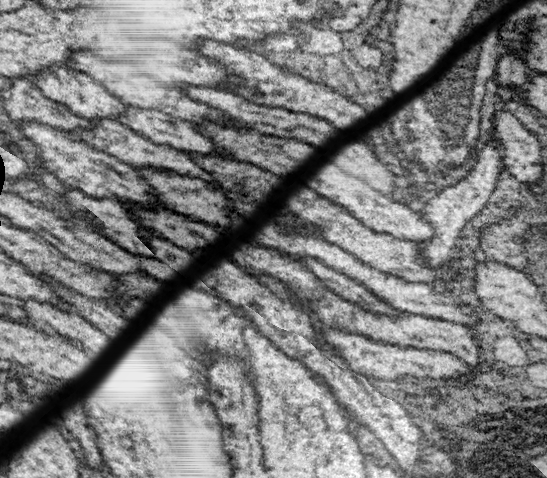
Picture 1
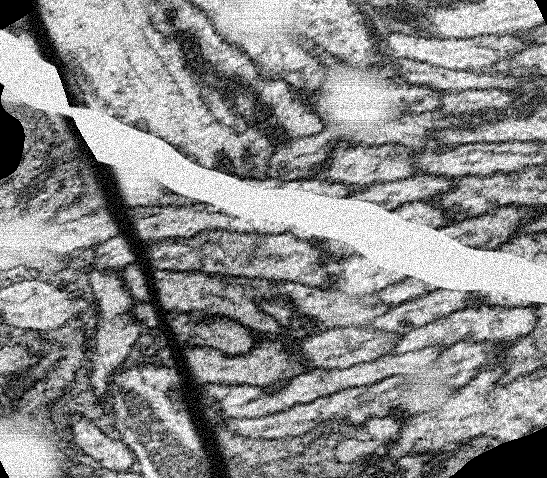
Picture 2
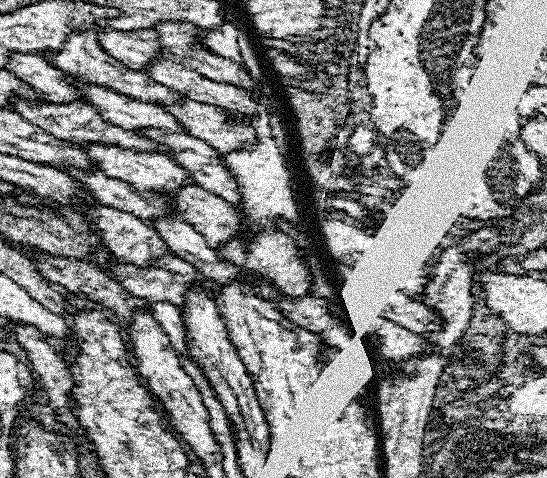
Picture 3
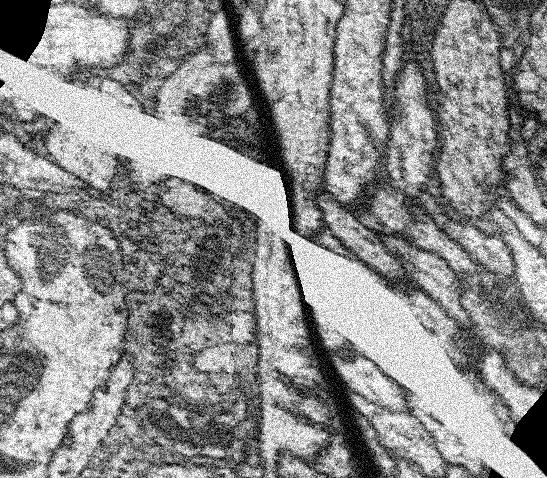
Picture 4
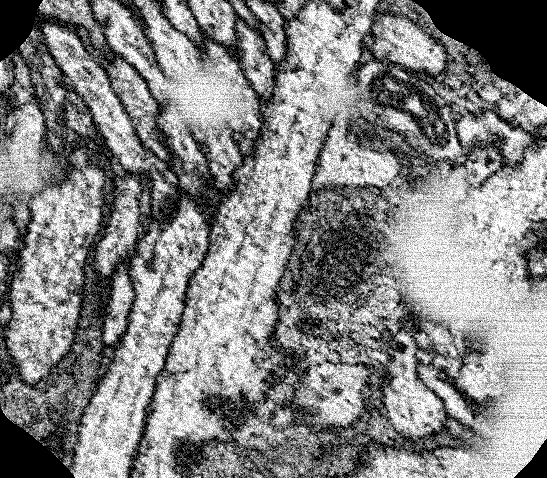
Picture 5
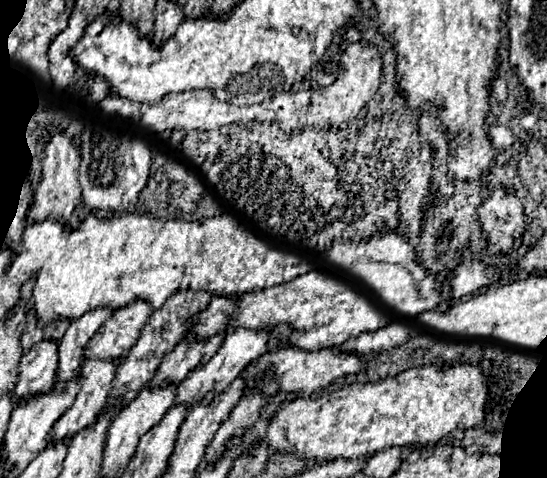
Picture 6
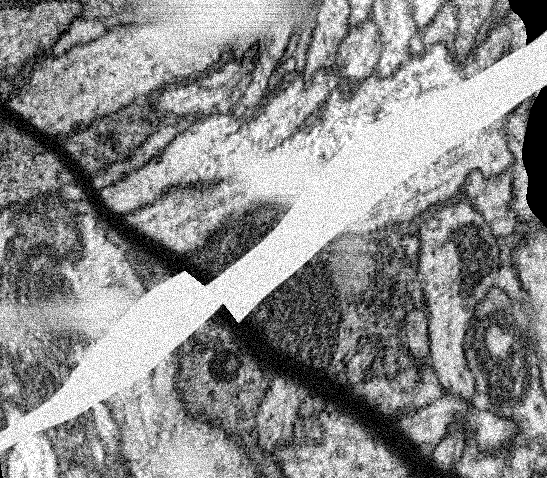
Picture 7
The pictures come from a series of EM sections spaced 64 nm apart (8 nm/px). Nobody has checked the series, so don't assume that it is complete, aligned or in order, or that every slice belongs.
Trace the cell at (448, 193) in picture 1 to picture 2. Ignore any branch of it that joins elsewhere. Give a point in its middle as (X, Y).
(116, 331)

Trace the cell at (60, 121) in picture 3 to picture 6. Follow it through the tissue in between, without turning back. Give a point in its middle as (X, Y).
(83, 461)

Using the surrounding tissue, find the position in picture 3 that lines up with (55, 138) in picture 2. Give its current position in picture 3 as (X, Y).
(425, 448)

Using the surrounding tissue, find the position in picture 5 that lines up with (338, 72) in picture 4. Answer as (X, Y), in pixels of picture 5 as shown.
(166, 345)

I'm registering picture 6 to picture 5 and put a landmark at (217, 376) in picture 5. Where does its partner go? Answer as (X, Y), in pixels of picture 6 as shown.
(412, 252)

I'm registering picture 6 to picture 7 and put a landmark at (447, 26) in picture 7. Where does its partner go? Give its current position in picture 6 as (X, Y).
(23, 348)

